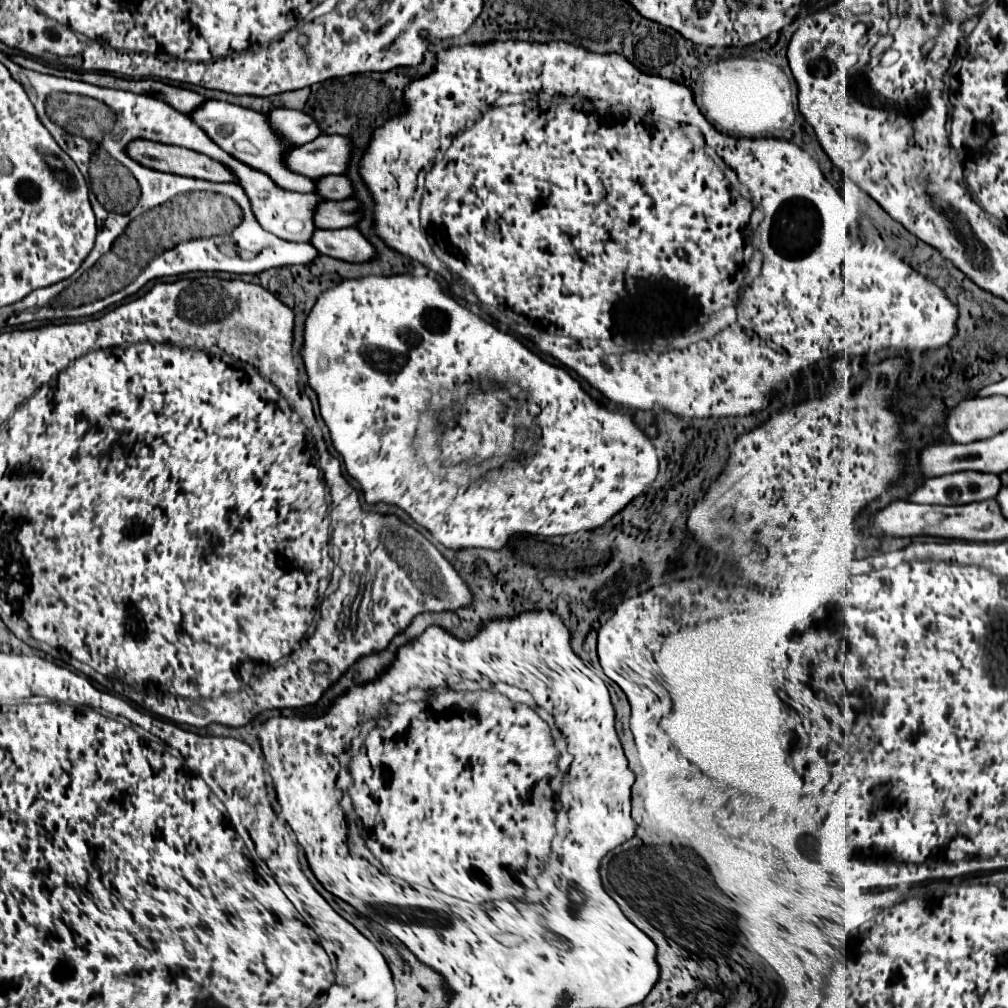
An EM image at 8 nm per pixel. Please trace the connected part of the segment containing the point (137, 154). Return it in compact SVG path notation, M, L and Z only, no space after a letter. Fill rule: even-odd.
M136 139L128 145L128 155L140 165L156 171L214 181L214 183L238 183L236 175L226 165L192 149Z

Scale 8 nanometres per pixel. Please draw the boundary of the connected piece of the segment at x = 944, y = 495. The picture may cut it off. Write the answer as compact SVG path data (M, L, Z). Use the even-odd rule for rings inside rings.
M952 473L928 479L910 495L910 501L926 505L968 505L992 499L998 491L1000 477L994 473Z

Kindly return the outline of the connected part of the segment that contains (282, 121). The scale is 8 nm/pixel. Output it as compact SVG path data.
M274 109L270 117L272 117L272 125L276 125L276 129L284 133L284 137L292 137L296 145L304 145L308 141L314 141L318 135L322 135L318 121L304 111Z

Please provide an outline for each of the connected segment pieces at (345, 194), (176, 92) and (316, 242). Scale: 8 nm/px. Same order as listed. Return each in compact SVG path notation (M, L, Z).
M332 175L332 177L322 177L320 179L320 189L316 189L324 199L332 201L342 201L350 199L354 195L354 187L346 175Z
M76 73L76 79L88 81L92 85L132 91L132 93L140 93L140 95L152 95L152 97L172 105L176 111L188 113L188 115L194 113L198 107L202 107L202 103L206 101L196 91L190 91L190 89L184 89L184 87L176 87L176 85L168 85L168 83L154 81L154 79L128 81L128 79L120 79L120 77L112 77L112 75L96 75L96 73L82 73L82 75Z
M356 227L338 229L338 231L316 229L312 237L312 245L322 255L348 261L348 263L372 261L376 257L376 247Z

